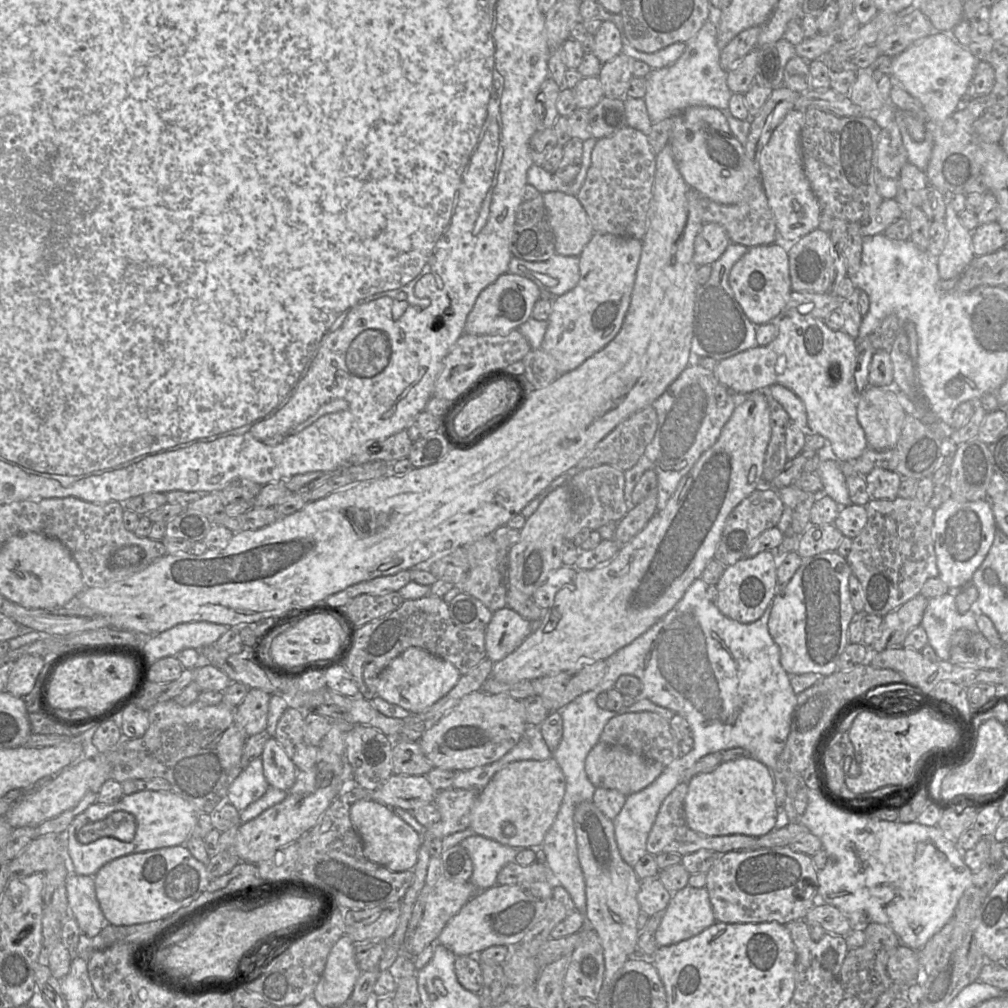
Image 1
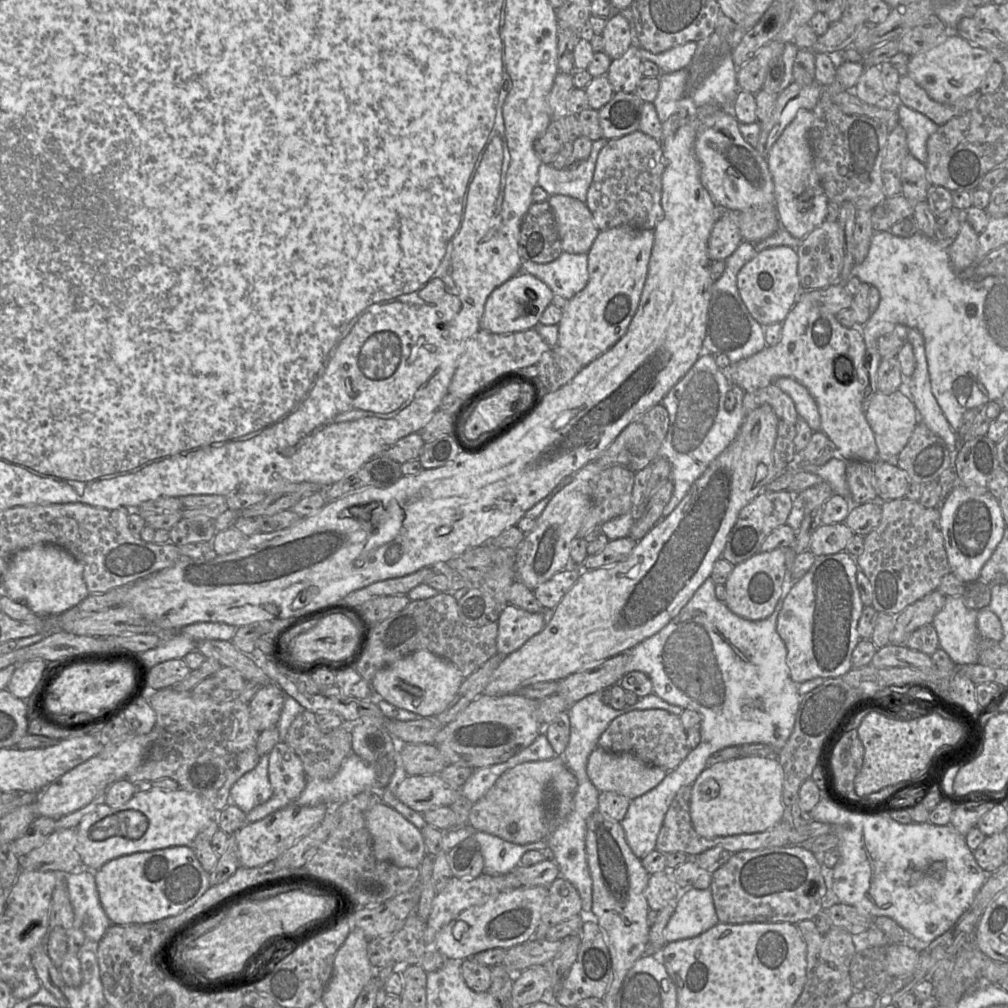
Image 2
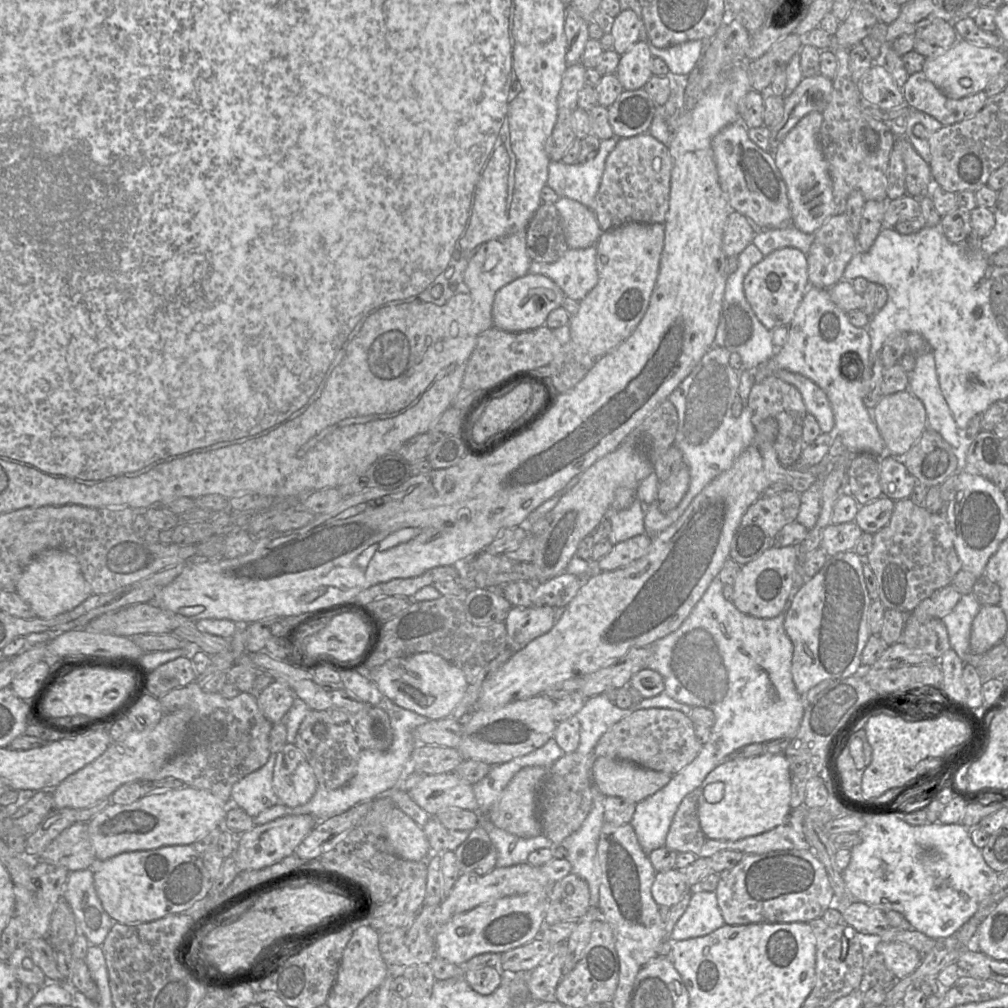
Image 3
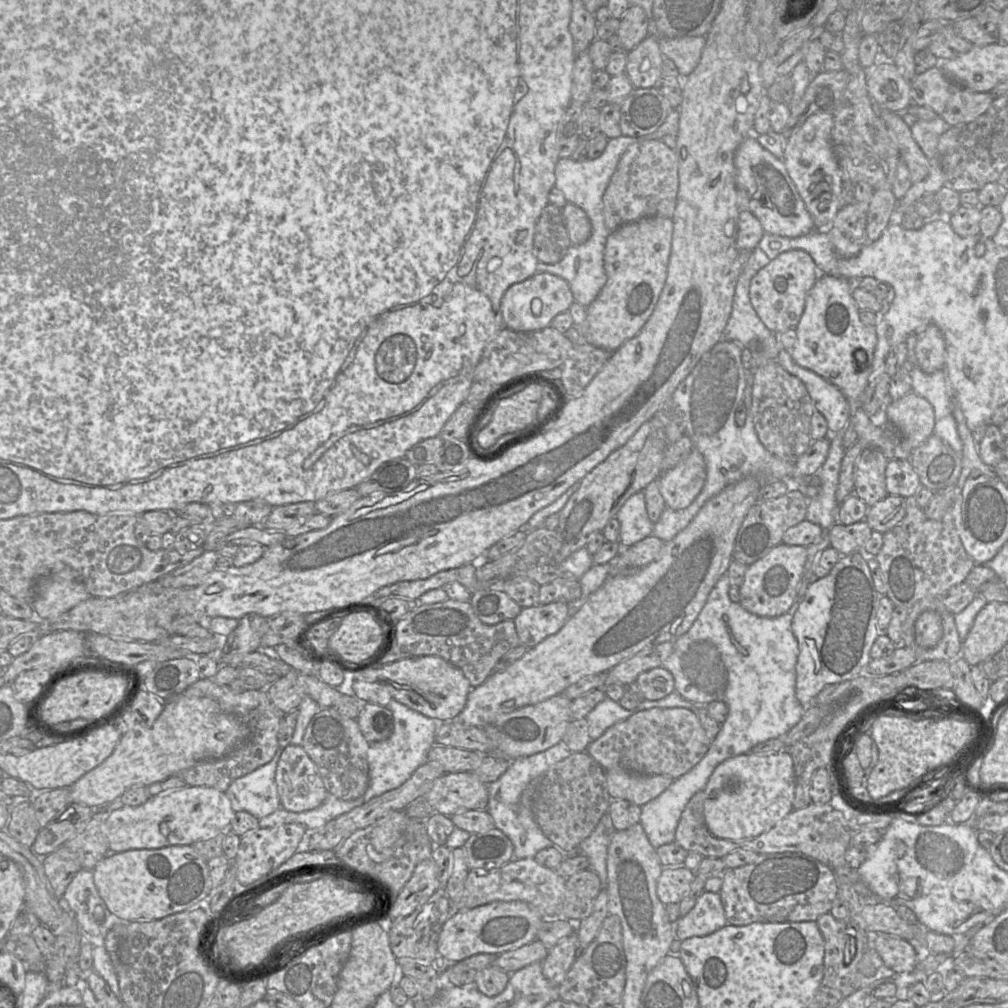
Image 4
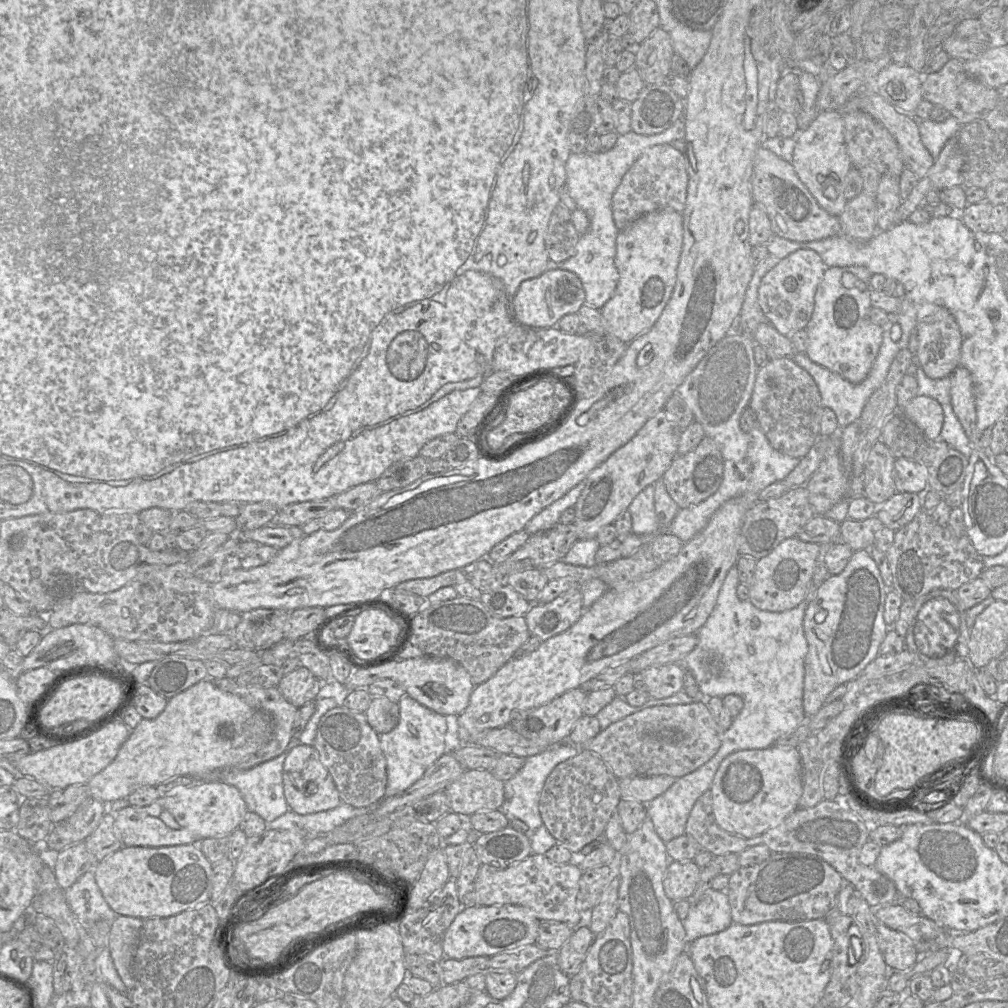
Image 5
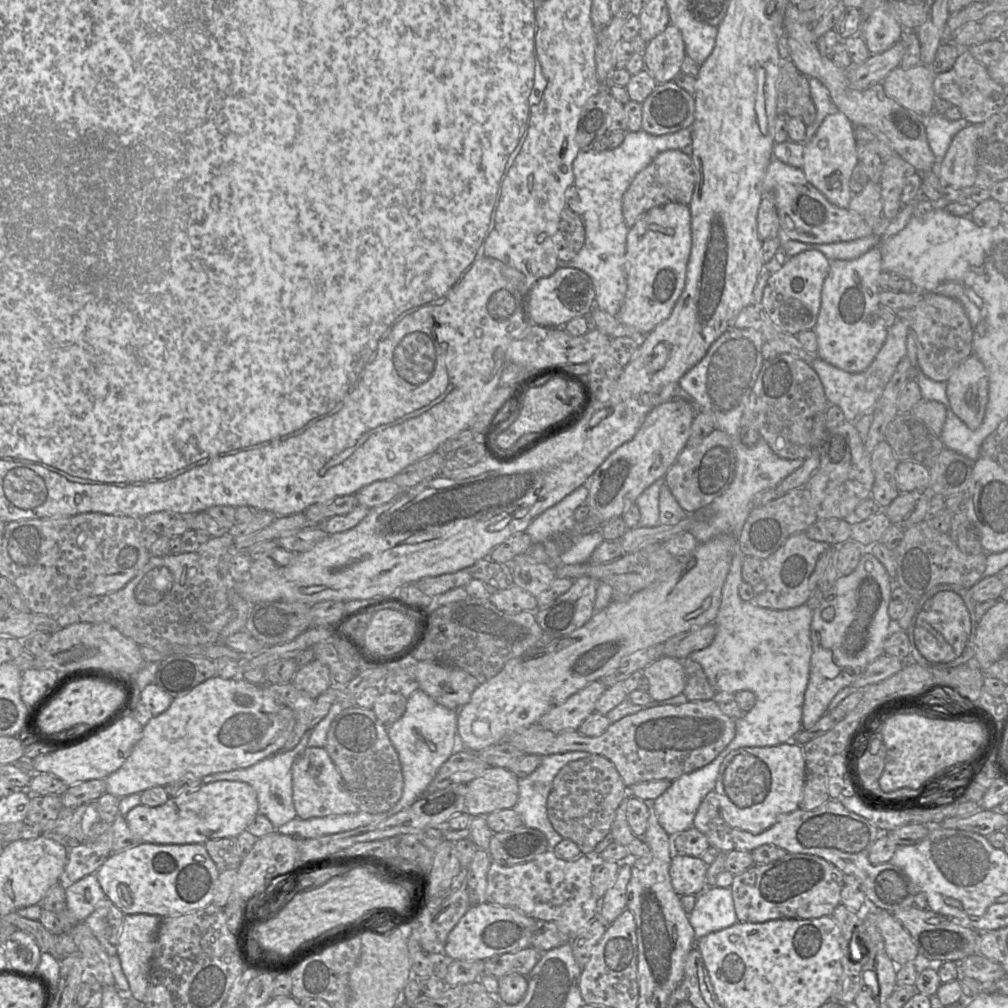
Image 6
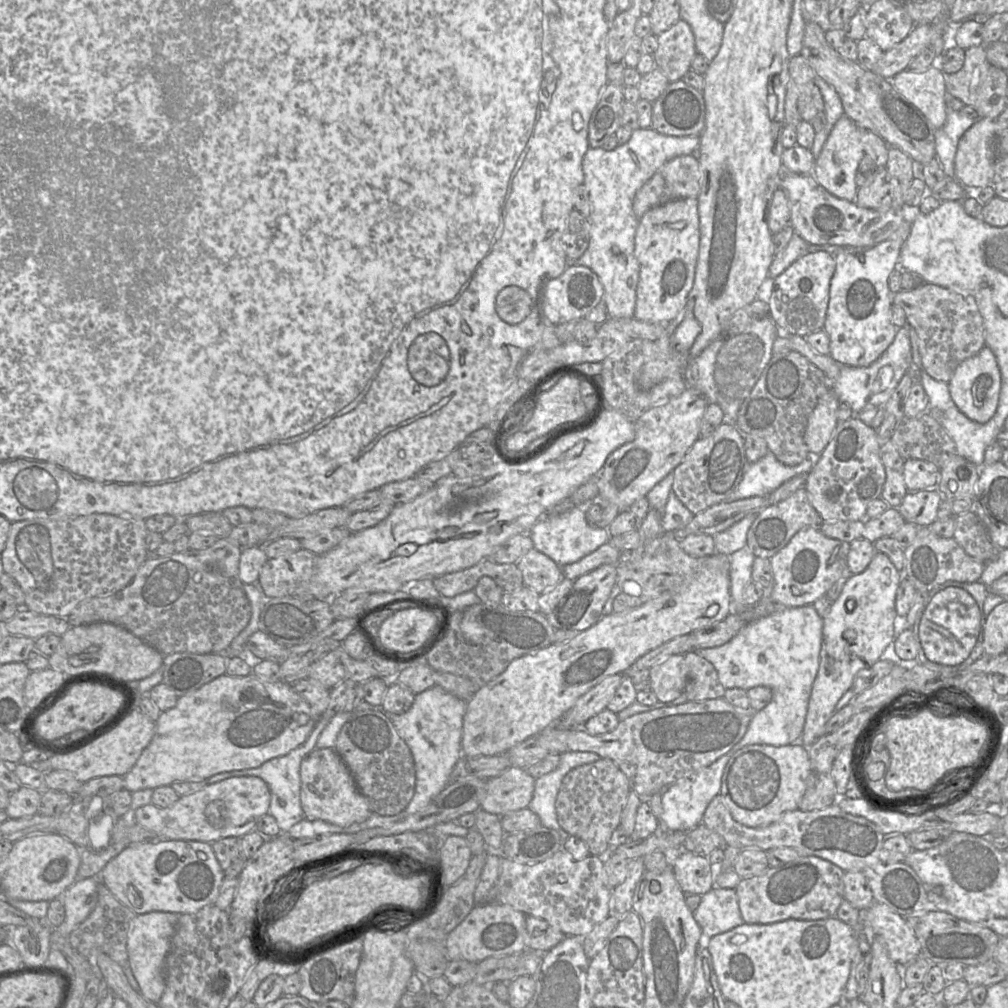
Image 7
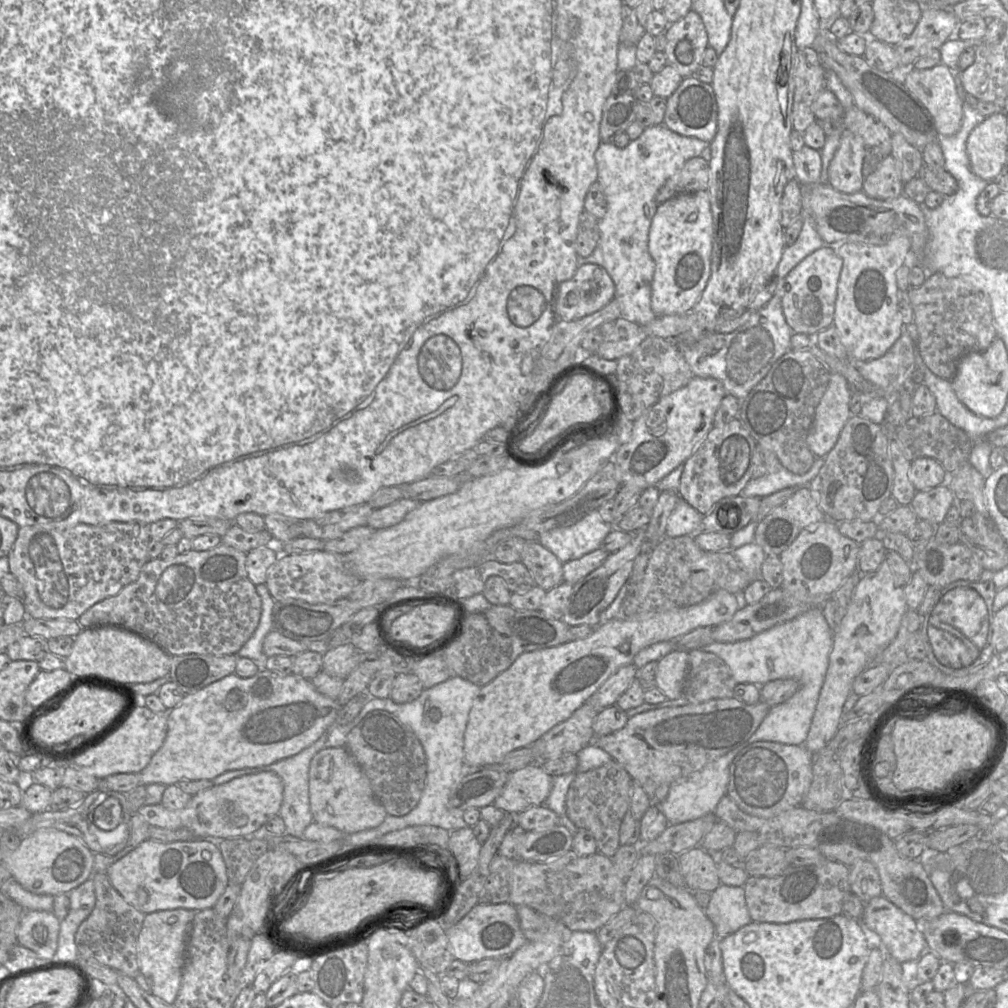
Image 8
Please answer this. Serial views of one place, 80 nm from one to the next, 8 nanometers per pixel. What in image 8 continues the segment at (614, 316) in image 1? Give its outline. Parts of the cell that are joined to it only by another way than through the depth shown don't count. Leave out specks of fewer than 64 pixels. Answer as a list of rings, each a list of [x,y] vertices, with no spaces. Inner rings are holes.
[[[706,190],[676,195],[660,204],[652,218],[648,250],[655,269],[651,308],[657,317],[689,312],[699,300],[710,277],[713,219]]]

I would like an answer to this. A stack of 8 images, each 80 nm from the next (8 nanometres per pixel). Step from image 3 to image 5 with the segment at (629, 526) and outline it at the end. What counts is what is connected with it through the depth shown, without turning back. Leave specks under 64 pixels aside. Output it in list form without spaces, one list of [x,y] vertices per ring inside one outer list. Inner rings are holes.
[[[654,484],[647,486],[628,507],[632,518],[632,533],[636,535],[656,535],[660,532],[655,513],[654,491]]]

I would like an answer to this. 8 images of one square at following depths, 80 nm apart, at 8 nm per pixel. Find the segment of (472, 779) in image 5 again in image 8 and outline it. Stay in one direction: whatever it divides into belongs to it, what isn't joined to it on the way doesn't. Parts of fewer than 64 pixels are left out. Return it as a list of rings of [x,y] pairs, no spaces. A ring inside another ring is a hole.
[[[531,764],[509,773],[499,796],[492,803],[506,813],[520,813],[545,804],[553,784],[553,777],[538,764]]]

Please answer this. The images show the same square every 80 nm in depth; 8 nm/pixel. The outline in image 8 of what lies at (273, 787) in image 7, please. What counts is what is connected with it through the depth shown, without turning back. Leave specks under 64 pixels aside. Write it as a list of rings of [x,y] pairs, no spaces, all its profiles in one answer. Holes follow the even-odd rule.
[[[325,732],[316,742],[314,742],[309,747],[303,749],[296,755],[279,760],[273,764],[267,766],[260,766],[254,768],[243,768],[233,771],[225,772],[217,777],[215,777],[212,782],[214,785],[221,785],[229,782],[230,780],[244,776],[255,774],[259,772],[274,772],[276,773],[283,782],[283,800],[281,808],[279,811],[279,816],[283,819],[286,826],[286,833],[291,836],[298,838],[303,838],[303,832],[308,825],[310,825],[313,820],[313,815],[310,809],[309,800],[309,767],[312,758],[320,750],[325,748],[325,743],[327,740],[327,732]]]

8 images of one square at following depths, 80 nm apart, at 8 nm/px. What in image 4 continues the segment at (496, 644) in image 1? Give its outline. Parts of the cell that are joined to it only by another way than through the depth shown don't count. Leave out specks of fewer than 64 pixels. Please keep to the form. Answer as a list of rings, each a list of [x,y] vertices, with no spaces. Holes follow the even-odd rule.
[[[551,602],[524,607],[514,618],[520,645],[528,649],[557,633],[569,618],[569,605]]]

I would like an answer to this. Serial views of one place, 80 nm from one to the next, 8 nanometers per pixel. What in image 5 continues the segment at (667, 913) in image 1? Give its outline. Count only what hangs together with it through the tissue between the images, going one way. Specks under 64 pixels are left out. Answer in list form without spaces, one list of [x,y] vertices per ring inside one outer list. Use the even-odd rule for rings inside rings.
[[[708,889],[696,903],[691,905],[687,917],[682,920],[686,943],[723,931],[732,923],[726,891]]]

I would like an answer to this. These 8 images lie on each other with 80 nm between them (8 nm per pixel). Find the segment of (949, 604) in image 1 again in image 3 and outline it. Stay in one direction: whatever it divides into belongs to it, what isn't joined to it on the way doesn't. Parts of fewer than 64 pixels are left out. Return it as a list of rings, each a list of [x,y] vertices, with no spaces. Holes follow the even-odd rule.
[[[972,593],[962,595],[952,612],[942,618],[951,649],[964,664],[968,663],[968,658],[974,655],[970,650],[970,632],[973,620],[981,606]]]

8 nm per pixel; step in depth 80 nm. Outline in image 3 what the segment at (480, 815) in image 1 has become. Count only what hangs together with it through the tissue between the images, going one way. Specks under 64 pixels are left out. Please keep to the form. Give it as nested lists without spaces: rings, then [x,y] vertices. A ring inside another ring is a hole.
[[[527,766],[519,770],[488,811],[489,820],[496,827],[520,838],[532,838],[543,834],[538,817],[536,796],[547,771],[548,768],[542,766]]]

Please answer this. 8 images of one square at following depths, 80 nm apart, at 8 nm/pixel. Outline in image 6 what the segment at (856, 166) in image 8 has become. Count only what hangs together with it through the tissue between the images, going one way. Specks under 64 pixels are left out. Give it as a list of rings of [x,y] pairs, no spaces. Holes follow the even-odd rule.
[[[842,113],[830,114],[822,121],[814,136],[804,143],[803,171],[807,181],[819,190],[824,197],[839,208],[848,208],[852,193],[850,177],[858,164],[857,141],[854,125]]]

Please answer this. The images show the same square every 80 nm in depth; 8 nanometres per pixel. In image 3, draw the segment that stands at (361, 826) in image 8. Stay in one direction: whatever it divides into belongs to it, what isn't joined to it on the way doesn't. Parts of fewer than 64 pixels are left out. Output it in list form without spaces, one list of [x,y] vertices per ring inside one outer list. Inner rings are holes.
[[[286,743],[276,756],[272,781],[279,803],[291,808],[307,803],[318,787],[305,755],[290,743]]]

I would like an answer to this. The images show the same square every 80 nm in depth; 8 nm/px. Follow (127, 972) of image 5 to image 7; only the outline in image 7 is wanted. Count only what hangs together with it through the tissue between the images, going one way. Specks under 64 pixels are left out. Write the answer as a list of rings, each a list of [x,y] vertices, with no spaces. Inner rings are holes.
[[[171,912],[136,914],[129,925],[126,942],[129,965],[140,987],[140,993],[154,1003],[159,1002],[165,989],[165,960],[170,950],[179,915]]]

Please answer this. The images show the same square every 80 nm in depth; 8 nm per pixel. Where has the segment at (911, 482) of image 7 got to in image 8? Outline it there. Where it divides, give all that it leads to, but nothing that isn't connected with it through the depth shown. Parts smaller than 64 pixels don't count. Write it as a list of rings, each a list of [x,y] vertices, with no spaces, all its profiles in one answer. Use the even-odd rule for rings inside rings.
[[[921,457],[911,461],[908,478],[917,491],[924,491],[946,484],[949,474],[936,460]]]

